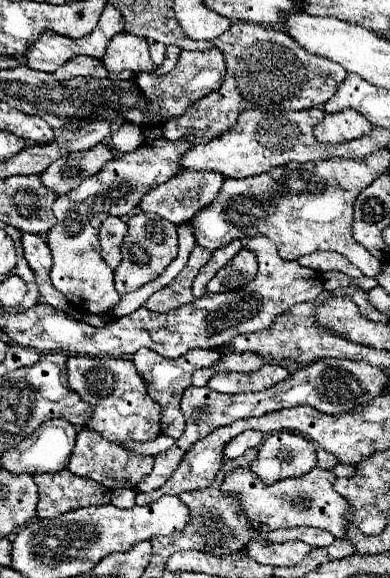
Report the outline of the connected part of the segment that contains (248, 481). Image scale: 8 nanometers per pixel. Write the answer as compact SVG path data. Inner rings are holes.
M320 467L310 469L304 477L284 479L274 485L264 485L252 469L232 469L224 475L220 489L230 497L238 497L244 517L248 517L252 527L260 529L260 533L288 527L316 527L334 537L344 537L348 529L348 499L334 491L334 481L336 475Z

